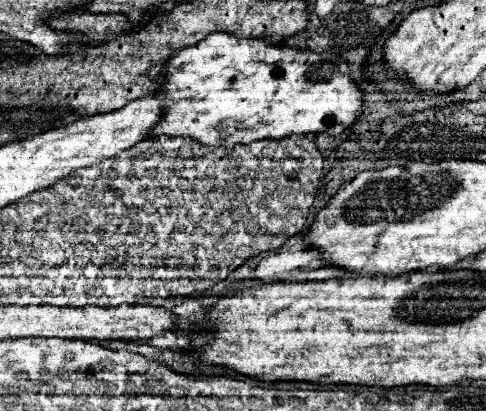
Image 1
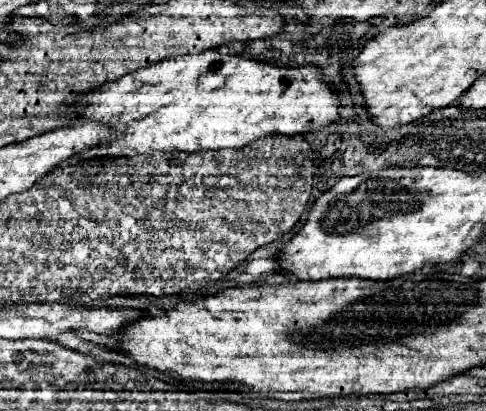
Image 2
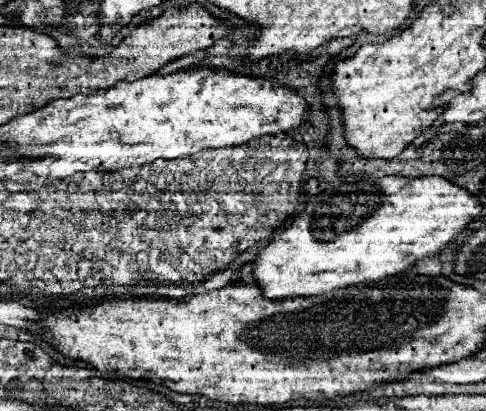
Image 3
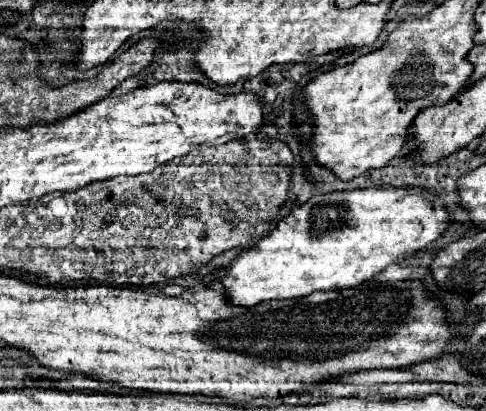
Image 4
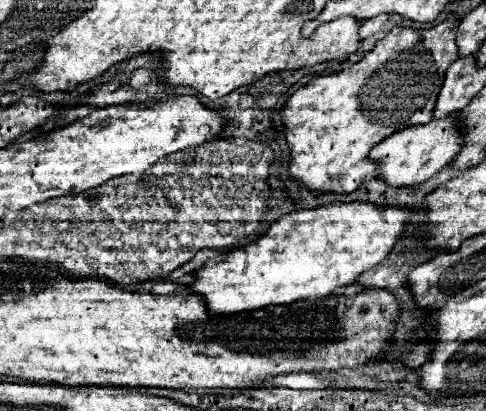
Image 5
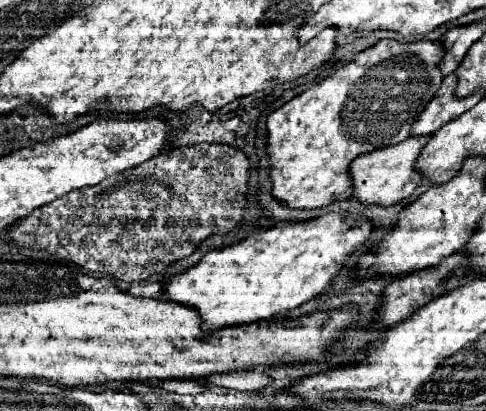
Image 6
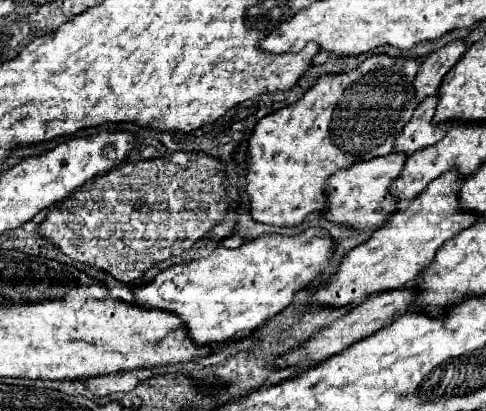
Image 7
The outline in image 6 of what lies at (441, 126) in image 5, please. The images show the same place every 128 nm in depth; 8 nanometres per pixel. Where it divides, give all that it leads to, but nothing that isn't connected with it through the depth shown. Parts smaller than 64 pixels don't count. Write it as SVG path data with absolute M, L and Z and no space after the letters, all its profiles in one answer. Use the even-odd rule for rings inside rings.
M410 136L398 146L388 146L358 156L348 168L352 178L352 198L368 206L392 206L408 198L422 184L422 176L416 172L414 164L426 142L428 140L412 140Z

